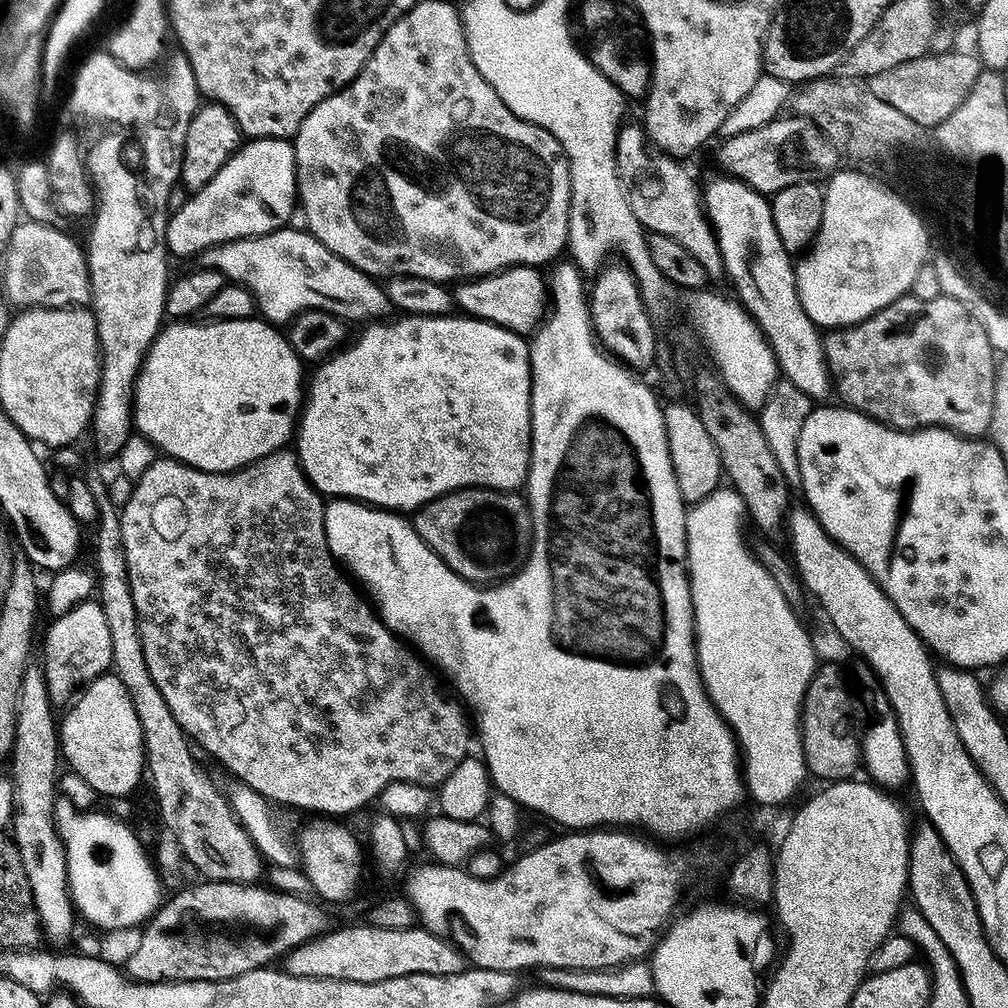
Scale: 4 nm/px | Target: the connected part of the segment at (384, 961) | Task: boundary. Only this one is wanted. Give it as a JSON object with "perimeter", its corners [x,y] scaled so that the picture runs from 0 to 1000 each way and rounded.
{"perimeter":[[[362,915],[330,923],[283,945],[281,961],[292,969],[331,970],[370,976],[403,966],[449,968],[462,960],[460,945],[447,932],[431,928],[420,919],[387,923]]]}

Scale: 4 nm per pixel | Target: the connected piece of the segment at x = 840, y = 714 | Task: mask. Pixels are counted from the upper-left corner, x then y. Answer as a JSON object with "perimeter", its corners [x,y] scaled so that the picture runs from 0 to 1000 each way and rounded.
{"perimeter":[[[814,658],[800,681],[798,694],[794,698],[794,731],[798,741],[798,760],[813,776],[843,774],[850,769],[849,761],[855,758],[855,730],[849,726],[849,714],[845,711],[845,687],[841,675],[829,659]]]}

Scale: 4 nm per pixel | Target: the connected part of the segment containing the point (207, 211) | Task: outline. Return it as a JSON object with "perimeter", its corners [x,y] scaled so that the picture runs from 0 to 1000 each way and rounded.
{"perimeter":[[[247,138],[237,144],[208,182],[191,189],[187,195],[188,198],[167,216],[167,249],[172,255],[190,254],[193,250],[195,253],[204,246],[213,246],[229,238],[273,230],[289,219],[286,217],[290,214],[290,205],[293,207],[296,202],[294,148],[286,139]]]}

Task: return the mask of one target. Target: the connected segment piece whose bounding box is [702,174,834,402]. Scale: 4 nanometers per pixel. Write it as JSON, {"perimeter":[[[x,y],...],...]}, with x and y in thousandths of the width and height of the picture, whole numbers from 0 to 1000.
{"perimeter":[[[714,173],[711,179],[706,179],[702,184],[697,184],[696,187],[696,201],[700,207],[700,213],[706,223],[707,230],[710,231],[710,239],[714,244],[714,257],[716,259],[717,267],[720,269],[720,274],[726,277],[726,282],[730,285],[729,293],[732,295],[733,301],[737,302],[738,309],[750,318],[755,329],[758,330],[758,336],[761,337],[762,342],[766,345],[766,350],[770,353],[770,360],[773,368],[776,370],[777,376],[783,377],[787,383],[797,391],[803,393],[808,399],[817,399],[822,392],[823,394],[827,389],[827,382],[825,380],[825,372],[821,369],[821,360],[817,354],[817,338],[815,336],[814,326],[807,317],[800,312],[800,308],[796,304],[796,300],[792,296],[792,288],[790,287],[790,268],[788,265],[787,255],[776,244],[776,236],[772,236],[772,228],[768,220],[768,212],[766,211],[766,204],[763,195],[756,190],[750,190],[743,183],[738,183],[736,180],[731,179],[721,173]]]}

